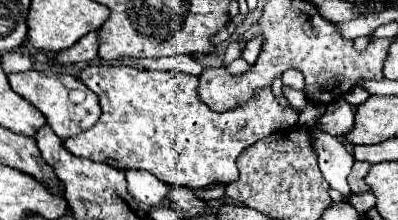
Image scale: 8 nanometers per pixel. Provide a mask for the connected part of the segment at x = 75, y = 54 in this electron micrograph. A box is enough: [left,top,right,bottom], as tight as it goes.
[48,32,98,64]

